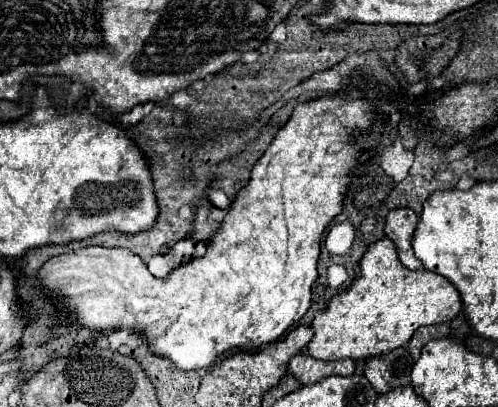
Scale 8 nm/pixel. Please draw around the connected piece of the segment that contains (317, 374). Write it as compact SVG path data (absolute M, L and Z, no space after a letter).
M296 354L290 360L288 372L302 384L310 386L314 382L320 382L328 376L350 376L354 374L354 360L336 360L336 362L322 362L314 360L306 354Z

